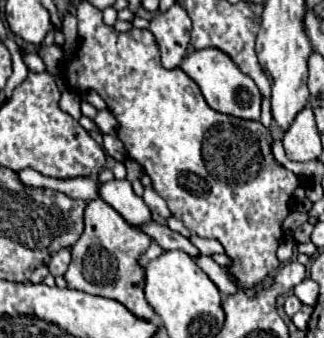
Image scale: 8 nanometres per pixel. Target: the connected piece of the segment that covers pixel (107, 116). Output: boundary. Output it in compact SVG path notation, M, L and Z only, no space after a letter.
M100 110L100 112L92 118L92 122L96 124L96 130L98 130L102 136L116 132L116 118L112 116L110 110Z

